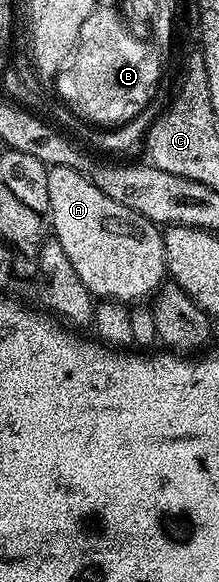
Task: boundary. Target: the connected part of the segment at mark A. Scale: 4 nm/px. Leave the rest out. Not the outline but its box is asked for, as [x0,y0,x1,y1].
[47,168,167,306]

